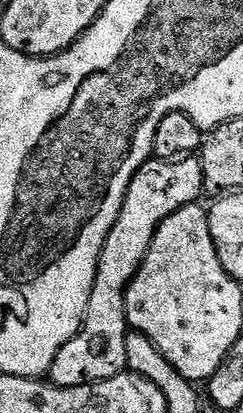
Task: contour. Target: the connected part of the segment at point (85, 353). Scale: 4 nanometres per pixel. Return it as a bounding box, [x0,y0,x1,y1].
[47,155,204,388]

